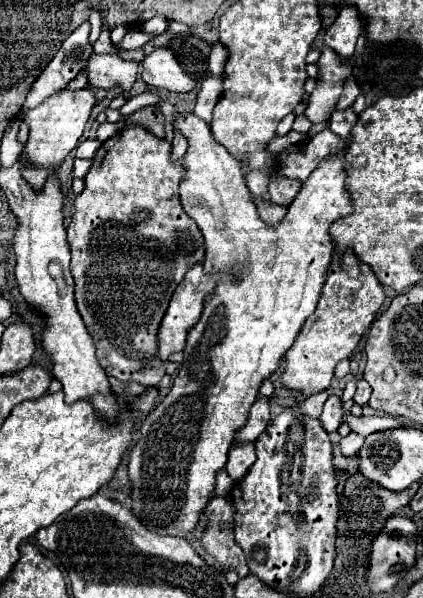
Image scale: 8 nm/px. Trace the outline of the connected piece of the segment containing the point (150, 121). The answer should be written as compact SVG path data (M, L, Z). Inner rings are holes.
M145 106L137 112L133 112L129 118L127 118L127 124L125 126L131 126L133 124L141 124L145 126L147 130L151 130L157 138L165 138L165 116L163 112L159 110L159 106Z

